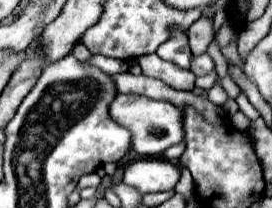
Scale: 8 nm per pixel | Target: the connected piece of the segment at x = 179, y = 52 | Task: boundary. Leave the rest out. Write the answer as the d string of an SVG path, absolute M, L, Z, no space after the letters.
M173 31L173 35L159 45L157 55L165 61L171 61L183 69L189 69L189 59L191 59L191 49L187 45L187 33L183 31Z

